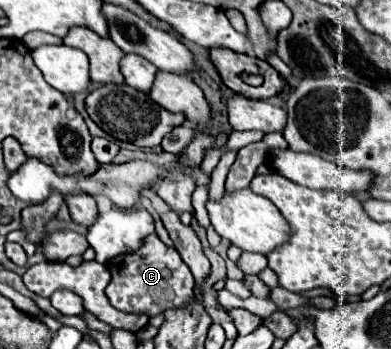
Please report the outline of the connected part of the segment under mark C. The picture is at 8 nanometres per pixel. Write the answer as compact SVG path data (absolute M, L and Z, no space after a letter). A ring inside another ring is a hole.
M157 235L147 237L139 251L111 259L107 263L107 269L111 273L111 281L105 293L111 305L119 311L155 317L165 313L167 309L187 307L191 305L191 301L195 301L195 277L191 275L191 269L187 269L179 253L173 247L167 247Z

